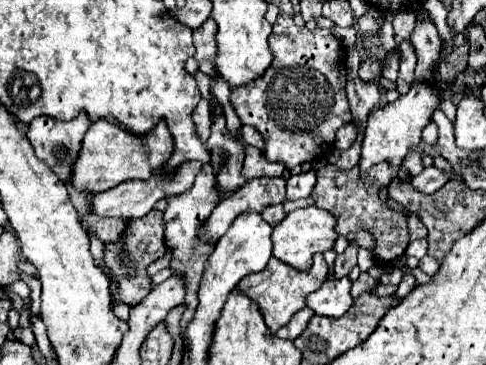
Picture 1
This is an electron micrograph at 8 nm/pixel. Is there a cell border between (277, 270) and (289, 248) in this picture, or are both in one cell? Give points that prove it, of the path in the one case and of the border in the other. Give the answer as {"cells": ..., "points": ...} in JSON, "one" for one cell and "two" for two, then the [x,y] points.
{"cells":"two","points":[[272,256],[287,265],[291,265],[296,270],[304,271],[313,264],[312,258],[315,253],[323,254]]}

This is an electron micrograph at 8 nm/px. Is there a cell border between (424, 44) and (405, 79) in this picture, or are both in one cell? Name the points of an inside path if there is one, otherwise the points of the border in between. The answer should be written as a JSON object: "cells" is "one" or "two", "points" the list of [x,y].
{"cells":"two","points":[[410,40],[412,46],[415,48],[415,53],[417,56],[417,64],[415,67],[416,76]]}

